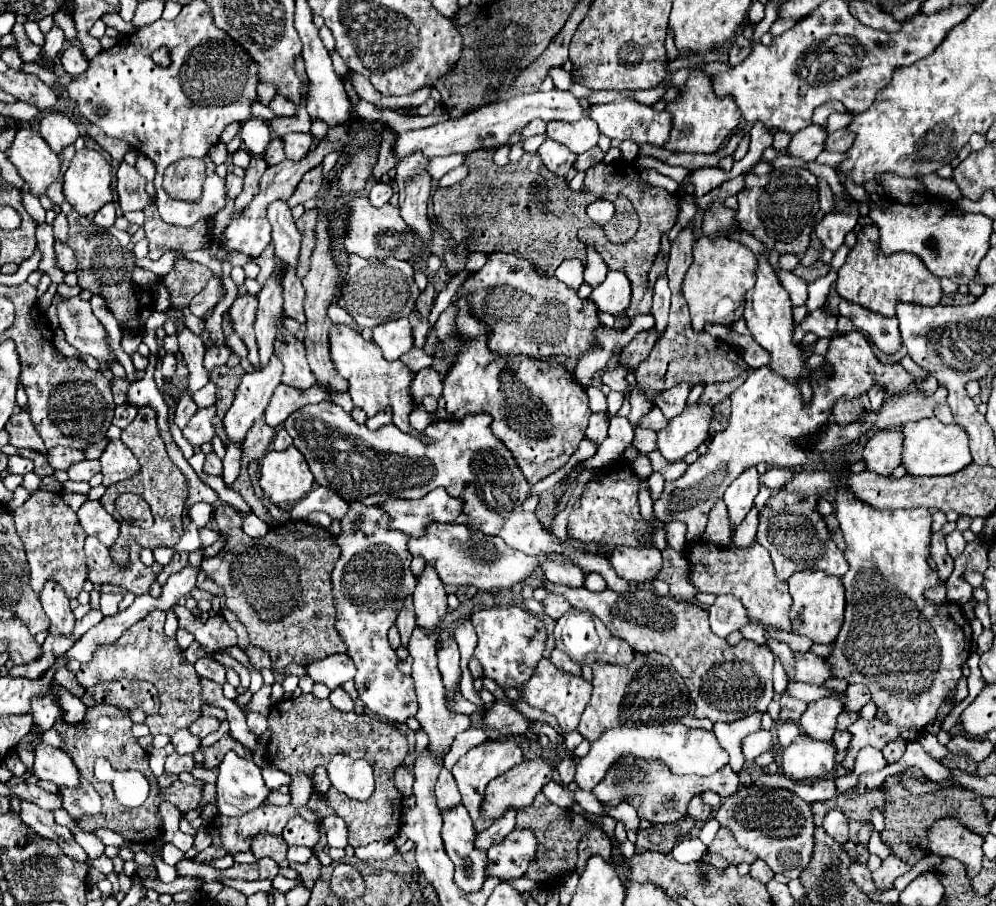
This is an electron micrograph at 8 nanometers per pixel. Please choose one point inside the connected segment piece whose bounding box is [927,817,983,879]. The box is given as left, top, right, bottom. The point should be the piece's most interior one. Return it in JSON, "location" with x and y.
{"location":[947,838]}

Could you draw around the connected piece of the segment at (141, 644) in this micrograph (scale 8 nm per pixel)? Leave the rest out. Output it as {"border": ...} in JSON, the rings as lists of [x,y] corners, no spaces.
{"border":[[[163,611],[149,613],[145,619],[141,619],[141,623],[135,623],[133,627],[129,627],[115,643],[101,647],[89,665],[81,665],[81,671],[77,673],[77,681],[83,687],[93,687],[97,683],[117,681],[123,677],[143,679],[153,683],[159,691],[161,707],[155,717],[145,719],[145,725],[149,727],[151,735],[165,733],[171,737],[179,729],[187,729],[201,715],[203,699],[199,695],[199,681],[197,681],[197,673],[193,665],[185,661],[185,655],[177,647],[175,639],[173,637],[169,639],[163,633],[163,623],[165,623]]]}

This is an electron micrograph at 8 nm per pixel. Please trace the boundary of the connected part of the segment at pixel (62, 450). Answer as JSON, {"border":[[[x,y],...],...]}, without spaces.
{"border":[[[53,447],[49,453],[47,453],[47,459],[49,459],[49,465],[53,469],[63,469],[67,471],[73,463],[85,459],[83,451],[77,451],[77,449],[69,449],[69,447]]]}

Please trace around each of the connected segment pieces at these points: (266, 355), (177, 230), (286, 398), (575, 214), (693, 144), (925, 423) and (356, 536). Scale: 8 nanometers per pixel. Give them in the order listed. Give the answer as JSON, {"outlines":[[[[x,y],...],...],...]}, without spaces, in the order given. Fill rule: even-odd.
{"outlines":[[[[273,273],[259,293],[259,311],[257,311],[257,321],[255,321],[255,333],[257,333],[257,345],[259,345],[259,367],[251,365],[249,371],[259,371],[269,365],[281,315],[283,315],[281,285]]],[[[155,203],[143,209],[145,211],[145,237],[149,241],[149,259],[159,259],[165,251],[177,249],[181,253],[199,251],[209,243],[209,221],[199,219],[193,227],[173,227],[157,215]]],[[[277,385],[267,409],[265,409],[265,423],[271,427],[279,427],[293,411],[309,405],[323,401],[327,397],[327,389],[313,385],[309,389],[295,389],[295,387],[285,387]]],[[[481,149],[465,155],[465,165],[469,167],[469,173],[463,181],[447,187],[447,189],[437,189],[433,195],[433,213],[435,219],[451,233],[451,237],[461,243],[465,237],[467,229],[473,229],[473,241],[471,241],[471,251],[483,251],[483,253],[493,253],[493,251],[503,251],[511,255],[521,255],[523,259],[529,259],[533,269],[539,275],[549,275],[553,277],[555,269],[571,257],[585,259],[585,245],[579,241],[577,231],[581,227],[593,227],[593,221],[585,213],[585,205],[595,201],[597,195],[593,193],[581,193],[581,191],[571,191],[565,183],[565,177],[553,175],[543,163],[539,153],[523,153],[523,157],[517,163],[511,163],[507,167],[493,167],[493,151],[491,149]]],[[[691,73],[689,81],[679,90],[677,99],[667,103],[667,111],[673,115],[673,127],[669,133],[669,141],[665,143],[665,149],[677,151],[677,153],[715,153],[727,139],[727,135],[737,127],[741,111],[733,103],[731,97],[717,99],[711,87],[711,77],[705,73]]],[[[937,417],[921,419],[921,421],[909,421],[901,427],[905,439],[903,439],[903,467],[909,475],[915,477],[929,477],[937,473],[957,473],[963,467],[967,467],[971,459],[969,451],[969,437],[959,425],[943,425]]],[[[349,503],[349,513],[345,515],[345,519],[341,519],[341,533],[333,537],[335,543],[341,547],[343,553],[349,551],[349,571],[351,575],[357,573],[359,569],[359,561],[365,557],[359,557],[359,553],[367,549],[367,577],[363,581],[351,581],[351,589],[333,589],[333,599],[335,599],[335,609],[337,609],[337,621],[335,621],[335,629],[341,635],[341,641],[347,647],[347,655],[351,655],[351,659],[357,665],[357,675],[355,675],[355,685],[359,691],[361,701],[369,707],[371,713],[379,715],[379,717],[387,717],[393,719],[397,723],[405,723],[407,717],[413,717],[417,713],[417,699],[415,699],[415,687],[413,687],[413,679],[409,675],[399,673],[397,669],[397,655],[391,649],[389,641],[387,641],[387,631],[395,625],[395,619],[405,603],[405,597],[413,595],[415,587],[417,587],[417,577],[411,573],[411,561],[413,555],[407,549],[407,535],[401,535],[401,531],[393,531],[389,527],[389,515],[385,515],[385,511],[381,511],[381,507],[373,505],[367,507],[363,503]],[[363,515],[363,525],[357,533],[351,531],[351,521]]]]}

